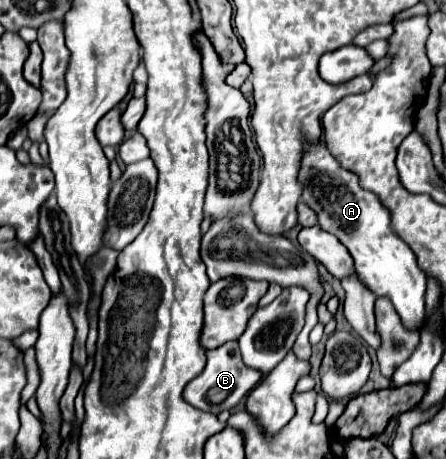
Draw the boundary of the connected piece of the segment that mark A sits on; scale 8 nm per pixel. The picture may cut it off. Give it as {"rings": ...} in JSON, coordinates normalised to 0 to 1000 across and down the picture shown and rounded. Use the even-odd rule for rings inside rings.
{"rings":[[[722,307],[686,325],[673,394],[682,403],[677,438],[709,460],[713,490],[735,508],[749,508],[762,529],[780,538],[785,556],[794,560],[794,582],[807,612],[843,643],[843,651],[874,651],[910,717],[942,721],[955,699],[955,599],[942,590],[924,542],[879,503],[874,460],[834,416],[821,416],[803,403],[803,386],[794,377],[762,364]]]}

